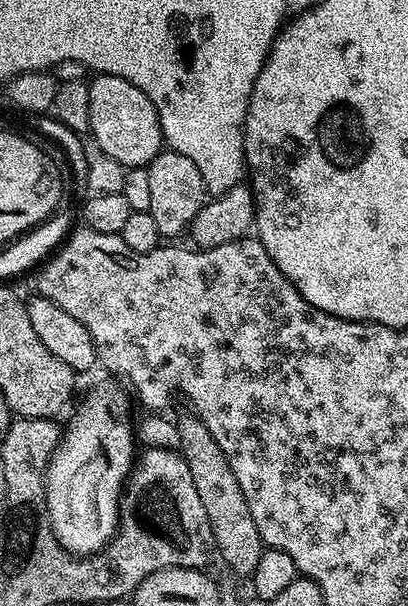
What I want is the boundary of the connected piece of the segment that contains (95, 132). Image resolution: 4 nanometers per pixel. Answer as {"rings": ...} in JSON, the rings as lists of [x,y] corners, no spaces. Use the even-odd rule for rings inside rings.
{"rings":[[[98,74],[89,79],[88,105],[92,111],[89,137],[100,149],[108,152],[112,160],[120,160],[127,168],[131,166],[149,166],[155,156],[164,148],[160,116],[136,84],[128,84],[120,76]]]}

